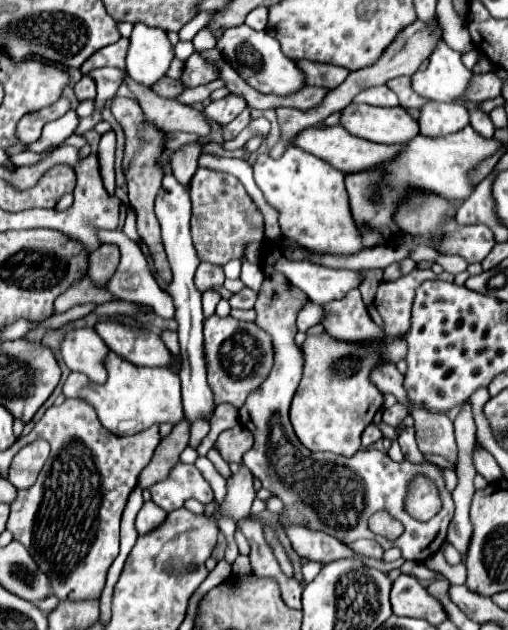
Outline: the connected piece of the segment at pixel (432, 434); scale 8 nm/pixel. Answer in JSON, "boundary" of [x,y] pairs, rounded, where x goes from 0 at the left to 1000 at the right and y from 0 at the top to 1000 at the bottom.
{"boundary":[[[817,649],[817,687],[829,719],[860,719],[900,735],[900,703],[892,690],[892,671],[876,656],[848,656],[837,649]]]}

